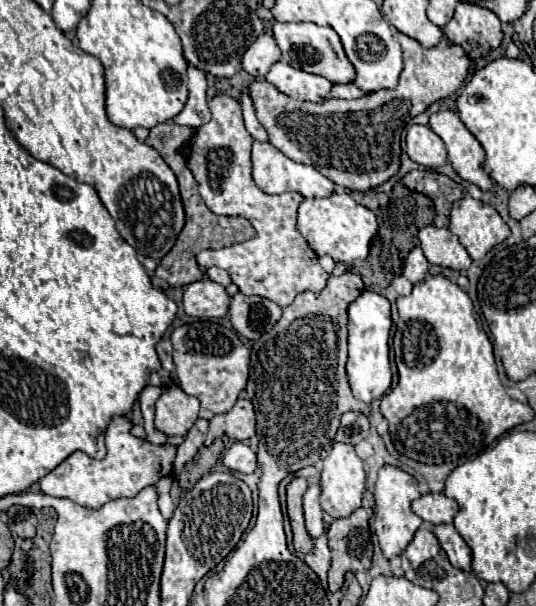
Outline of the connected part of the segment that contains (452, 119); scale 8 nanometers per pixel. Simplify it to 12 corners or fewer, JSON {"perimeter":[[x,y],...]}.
{"perimeter":[[452,110],[430,116],[448,162],[466,182],[492,188],[484,150]]}

